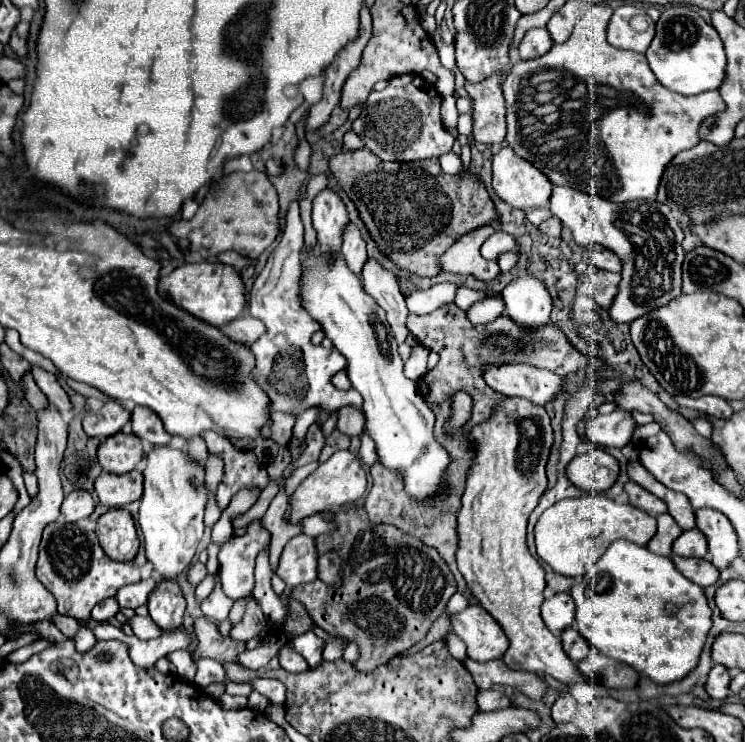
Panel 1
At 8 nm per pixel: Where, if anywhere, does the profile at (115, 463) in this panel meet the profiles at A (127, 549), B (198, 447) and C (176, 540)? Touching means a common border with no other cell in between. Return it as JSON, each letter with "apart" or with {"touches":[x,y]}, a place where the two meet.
{"A":"apart","B":"apart","C":{"touches":[143,460]}}

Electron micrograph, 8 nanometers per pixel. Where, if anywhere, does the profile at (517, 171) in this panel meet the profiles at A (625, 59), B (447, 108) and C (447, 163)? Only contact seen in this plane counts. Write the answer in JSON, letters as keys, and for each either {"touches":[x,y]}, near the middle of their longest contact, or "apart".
{"A":{"touches":[531,163]},"B":"apart","C":"apart"}

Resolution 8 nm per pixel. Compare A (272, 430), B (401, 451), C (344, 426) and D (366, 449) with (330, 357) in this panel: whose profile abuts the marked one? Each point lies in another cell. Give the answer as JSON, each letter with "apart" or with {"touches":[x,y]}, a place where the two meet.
{"A":{"touches":[283,412]},"B":{"touches":[301,296]},"C":{"touches":[347,405]},"D":"apart"}

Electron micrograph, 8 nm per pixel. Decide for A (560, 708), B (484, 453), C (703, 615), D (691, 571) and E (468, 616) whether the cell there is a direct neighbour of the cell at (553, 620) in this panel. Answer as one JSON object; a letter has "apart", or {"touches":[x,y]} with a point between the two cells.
{"A":"apart","B":{"touches":[544,620]},"C":{"touches":[574,605]},"D":"apart","E":"apart"}

